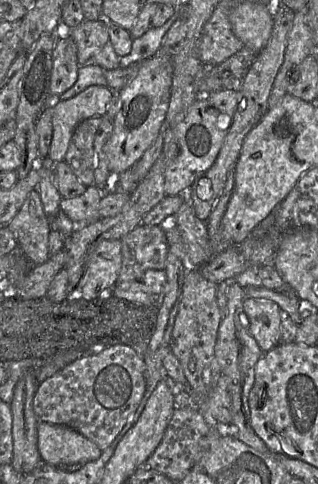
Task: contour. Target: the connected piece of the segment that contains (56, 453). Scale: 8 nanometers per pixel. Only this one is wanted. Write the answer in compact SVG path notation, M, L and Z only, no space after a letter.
M39 421L37 435L42 461L55 467L84 464L102 453L94 442L67 426Z

